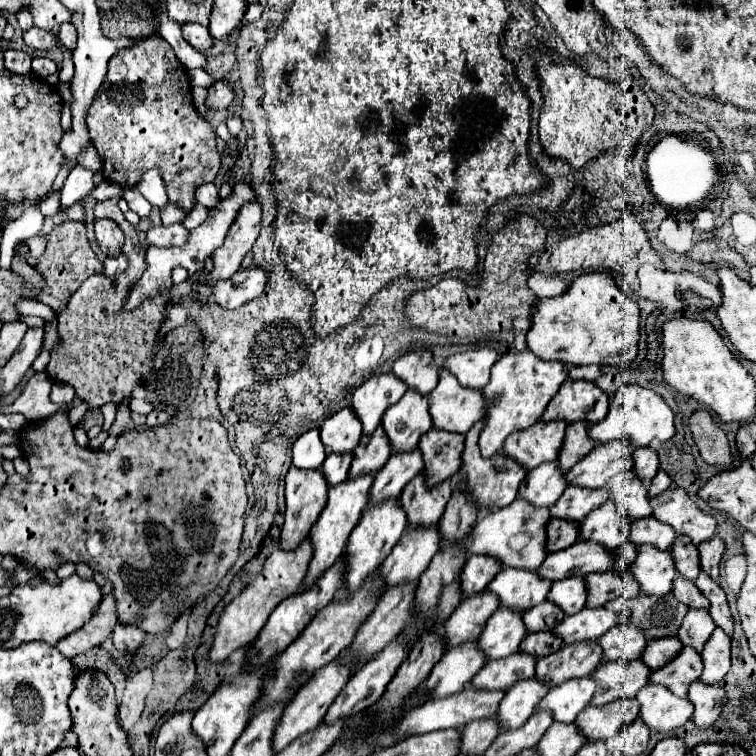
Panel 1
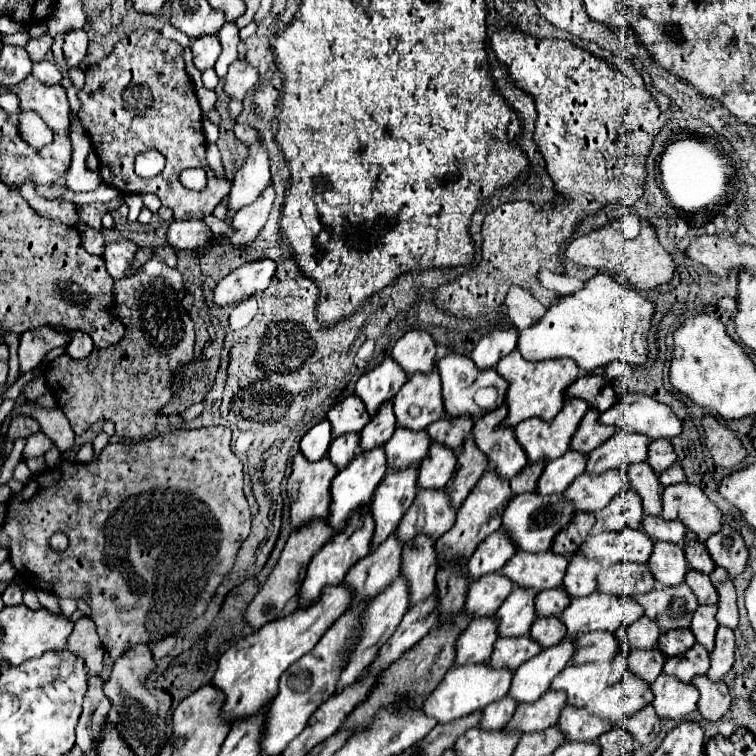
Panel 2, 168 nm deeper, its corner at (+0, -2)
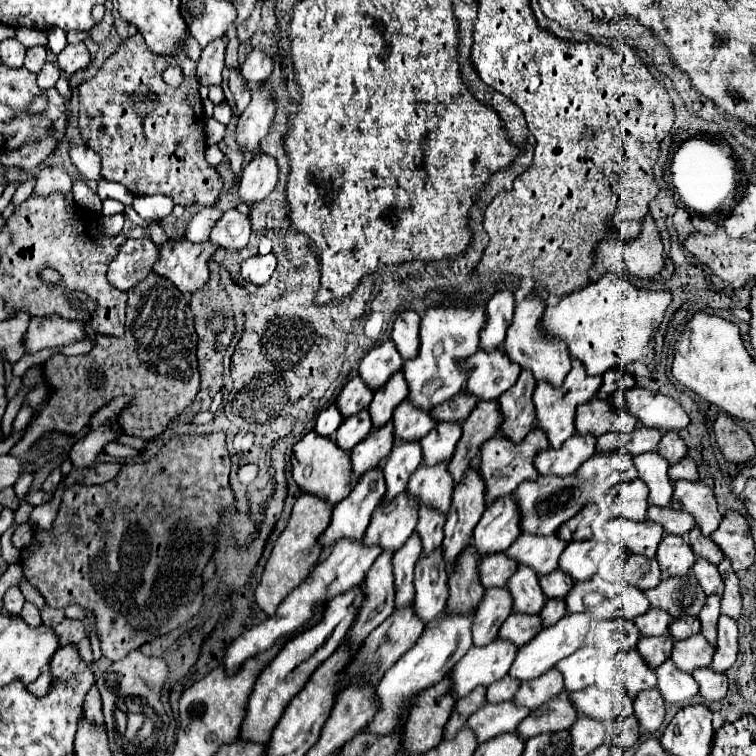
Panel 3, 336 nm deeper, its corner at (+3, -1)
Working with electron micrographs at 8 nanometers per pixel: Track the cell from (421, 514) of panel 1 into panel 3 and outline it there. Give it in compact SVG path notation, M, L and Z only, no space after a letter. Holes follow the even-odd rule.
M439 421L433 431L429 431L423 439L421 439L421 447L423 447L423 463L425 465L433 465L433 463L441 463L441 461L449 461L455 445L461 437L461 423L453 423L453 421Z

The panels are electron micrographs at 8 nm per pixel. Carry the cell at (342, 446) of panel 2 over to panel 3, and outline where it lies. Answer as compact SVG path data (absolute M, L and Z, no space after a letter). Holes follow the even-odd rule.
M361 409L357 415L347 417L341 427L335 431L335 441L345 451L351 451L357 443L361 443L373 429L371 415L367 409Z

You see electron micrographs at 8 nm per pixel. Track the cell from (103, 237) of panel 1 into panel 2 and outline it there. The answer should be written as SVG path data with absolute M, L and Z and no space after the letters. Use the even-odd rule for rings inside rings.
M120 240L120 242L112 242L106 246L104 250L104 260L106 260L106 268L112 274L114 280L124 278L126 268L130 268L132 264L132 256L136 254L138 246L130 240Z

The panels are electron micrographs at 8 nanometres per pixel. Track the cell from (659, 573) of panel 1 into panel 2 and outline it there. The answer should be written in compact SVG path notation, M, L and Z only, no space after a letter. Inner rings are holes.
M654 542L654 552L648 560L648 568L654 580L662 586L678 586L684 582L688 564L684 560L684 550L680 544Z

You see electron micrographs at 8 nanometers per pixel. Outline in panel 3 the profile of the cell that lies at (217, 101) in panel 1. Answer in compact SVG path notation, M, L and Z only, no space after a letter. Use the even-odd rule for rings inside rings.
M253 49L245 63L241 65L241 75L247 83L259 83L259 81L265 81L273 71L273 59L261 51L261 49Z

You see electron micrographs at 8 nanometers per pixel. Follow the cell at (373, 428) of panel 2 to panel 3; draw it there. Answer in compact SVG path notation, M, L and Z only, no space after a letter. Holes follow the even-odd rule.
M397 371L383 387L375 391L375 397L369 405L369 413L373 419L373 427L385 425L391 417L395 407L409 395L409 387L405 387L405 379L401 371Z

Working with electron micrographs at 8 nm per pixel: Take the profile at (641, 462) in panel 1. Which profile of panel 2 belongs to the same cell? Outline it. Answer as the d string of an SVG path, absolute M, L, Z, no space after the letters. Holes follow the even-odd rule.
M652 440L648 446L648 460L646 460L656 474L662 474L674 462L674 450L668 440Z

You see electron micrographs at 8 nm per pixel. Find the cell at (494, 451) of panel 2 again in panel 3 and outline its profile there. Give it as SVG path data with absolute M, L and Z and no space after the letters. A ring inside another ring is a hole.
M523 369L517 383L509 391L505 391L505 395L501 395L499 399L503 411L503 425L499 433L515 443L519 443L535 423L535 405L531 399L533 389L535 379L531 371Z

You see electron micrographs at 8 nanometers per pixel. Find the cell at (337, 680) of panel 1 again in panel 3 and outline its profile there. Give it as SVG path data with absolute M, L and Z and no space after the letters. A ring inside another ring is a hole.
M417 533L409 537L409 541L395 551L393 557L393 573L395 573L395 607L407 607L413 601L413 569L415 561L421 555L421 539Z

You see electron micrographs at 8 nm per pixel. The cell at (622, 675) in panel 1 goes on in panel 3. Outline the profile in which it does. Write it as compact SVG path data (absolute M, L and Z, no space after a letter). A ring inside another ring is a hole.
M661 635L657 639L641 637L637 643L637 651L643 655L643 659L647 659L649 667L655 667L655 669L665 659L671 657L671 649L673 649L673 639L669 635Z

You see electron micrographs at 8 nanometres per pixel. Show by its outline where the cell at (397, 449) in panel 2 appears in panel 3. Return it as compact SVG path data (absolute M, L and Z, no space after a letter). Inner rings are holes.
M405 399L393 413L393 425L395 441L419 441L437 425L437 421L433 421L429 411L419 411L413 403L409 403L409 399Z

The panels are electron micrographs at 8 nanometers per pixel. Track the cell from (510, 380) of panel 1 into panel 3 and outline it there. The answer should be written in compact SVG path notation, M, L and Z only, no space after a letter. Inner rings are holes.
M533 289L521 303L515 305L515 313L513 313L513 321L507 329L507 337L503 341L503 349L505 353L519 363L523 369L529 369L537 381L545 379L549 381L553 387L559 387L565 379L565 375L571 369L571 357L567 351L565 341L555 341L549 339L549 335L545 331L541 331L541 317L545 311L545 301L539 297L539 293Z

